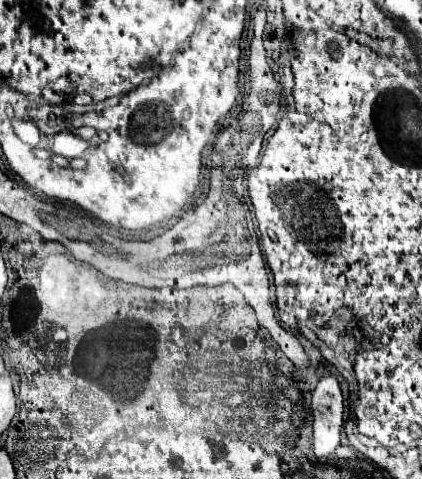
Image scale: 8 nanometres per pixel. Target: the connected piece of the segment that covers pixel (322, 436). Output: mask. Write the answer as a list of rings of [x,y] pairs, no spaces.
[[[326,375],[318,381],[312,395],[314,415],[314,453],[316,457],[328,457],[340,445],[344,397],[334,375]]]

